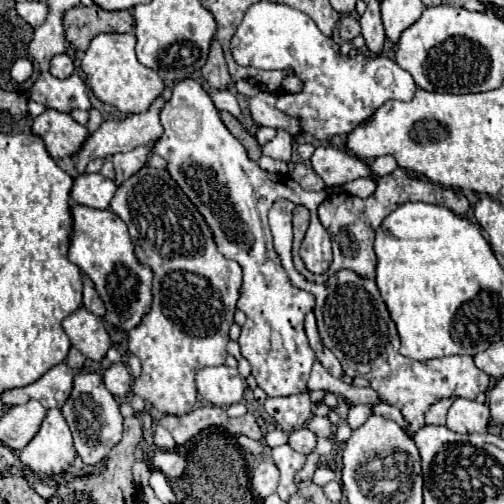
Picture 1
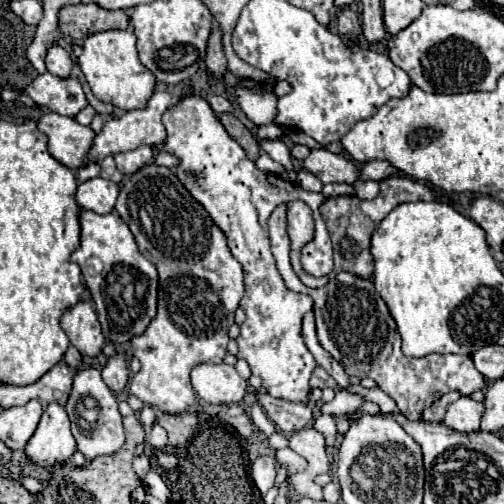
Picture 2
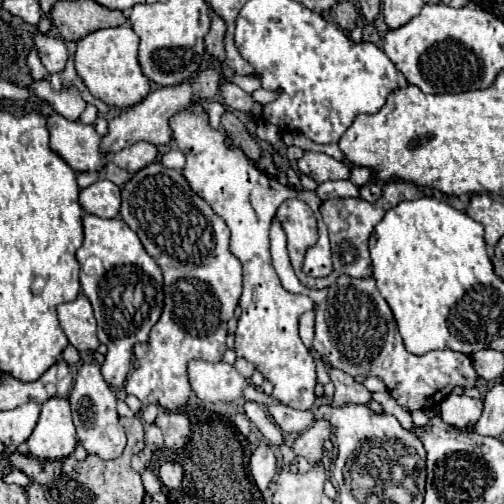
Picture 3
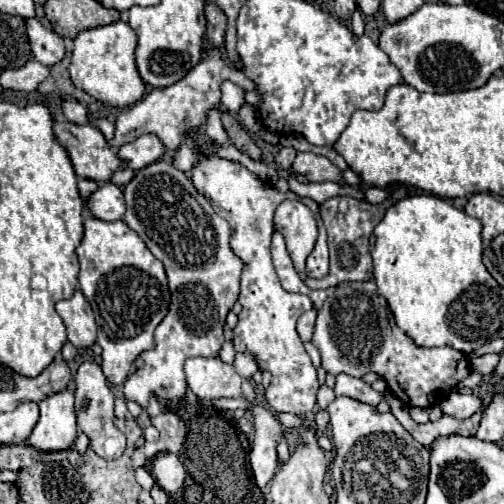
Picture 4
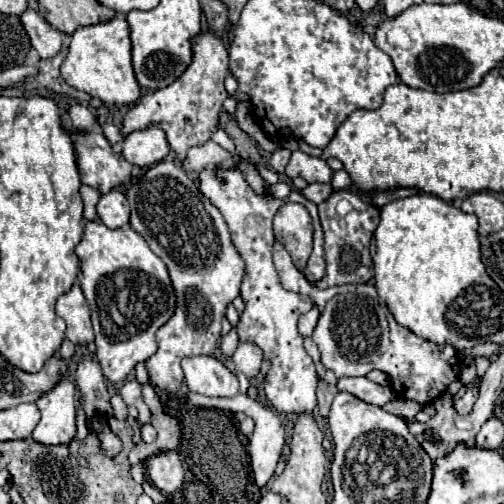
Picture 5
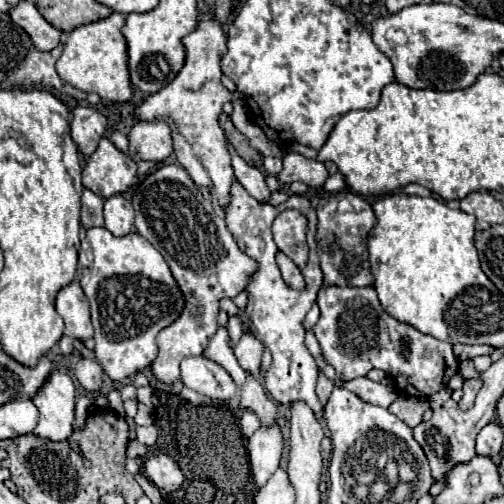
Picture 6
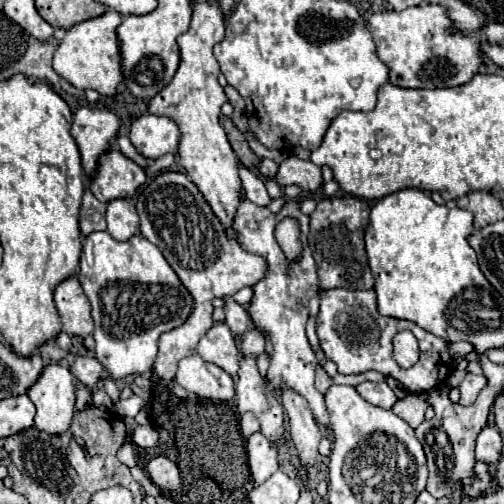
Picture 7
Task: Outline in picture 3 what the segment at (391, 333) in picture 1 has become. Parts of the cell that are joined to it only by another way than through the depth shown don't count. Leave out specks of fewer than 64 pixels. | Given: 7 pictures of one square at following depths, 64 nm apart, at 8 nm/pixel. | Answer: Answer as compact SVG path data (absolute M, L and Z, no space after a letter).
M278 220L272 222L270 228L270 252L274 270L288 292L304 292L316 304L316 336L314 348L324 358L324 364L332 368L340 368L350 376L378 376L384 380L388 392L398 400L398 404L412 410L432 410L442 398L446 398L456 386L472 388L478 380L476 370L472 368L472 360L462 352L452 350L432 350L428 354L416 356L404 348L404 340L398 332L396 320L388 302L380 296L374 278L350 278L340 276L332 286L324 290L310 290L300 284L290 264L286 252L286 234Z

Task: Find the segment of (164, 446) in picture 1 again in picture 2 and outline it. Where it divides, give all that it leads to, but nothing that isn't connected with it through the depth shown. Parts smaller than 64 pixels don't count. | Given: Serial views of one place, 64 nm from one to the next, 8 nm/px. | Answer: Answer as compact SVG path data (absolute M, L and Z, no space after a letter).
M154 424L152 430L150 430L150 436L148 436L148 444L150 444L152 448L164 448L166 442L168 442L168 438L166 438L166 430L164 430L162 426Z

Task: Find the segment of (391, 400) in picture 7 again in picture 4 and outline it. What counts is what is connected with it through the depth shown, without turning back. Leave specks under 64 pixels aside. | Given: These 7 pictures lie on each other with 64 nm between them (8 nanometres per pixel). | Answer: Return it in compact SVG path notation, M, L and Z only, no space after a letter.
M348 374L336 376L334 392L336 392L336 396L350 396L354 400L360 400L360 402L366 402L366 404L372 404L372 406L378 406L386 396L384 392L376 392L372 388L372 384L364 382L362 378L354 378L354 376L348 376Z

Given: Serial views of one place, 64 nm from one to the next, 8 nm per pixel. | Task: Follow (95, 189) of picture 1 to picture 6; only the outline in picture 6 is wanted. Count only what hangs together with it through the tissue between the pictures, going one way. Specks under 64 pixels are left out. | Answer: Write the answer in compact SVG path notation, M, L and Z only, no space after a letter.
M110 196L104 202L104 222L106 228L114 236L126 236L128 232L134 232L134 212L132 212L132 202L126 200L124 196Z

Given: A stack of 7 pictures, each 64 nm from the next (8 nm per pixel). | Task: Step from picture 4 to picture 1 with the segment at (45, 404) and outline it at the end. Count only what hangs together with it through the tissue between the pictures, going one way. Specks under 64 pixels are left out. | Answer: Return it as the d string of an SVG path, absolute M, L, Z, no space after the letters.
M50 408L38 434L20 452L20 460L42 480L46 480L54 474L66 472L74 458L76 450L72 444L72 432L68 424L64 424L60 408Z

